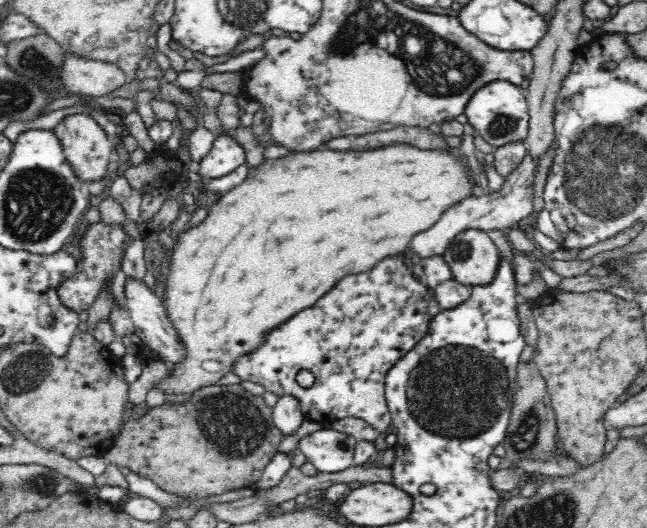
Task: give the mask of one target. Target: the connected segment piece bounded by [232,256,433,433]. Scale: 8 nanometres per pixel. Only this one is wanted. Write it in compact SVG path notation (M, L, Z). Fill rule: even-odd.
M390 256L380 260L370 272L352 274L342 278L326 296L322 296L312 308L306 308L266 335L265 344L255 352L242 356L235 364L232 373L242 381L257 382L278 397L294 395L300 401L302 414L307 419L321 422L325 427L340 418L362 418L379 433L391 424L391 413L385 399L385 376L390 368L406 356L426 334L431 321L428 313L429 286L410 272L400 256ZM301 370L310 371L315 378L311 387L302 387L296 381Z

